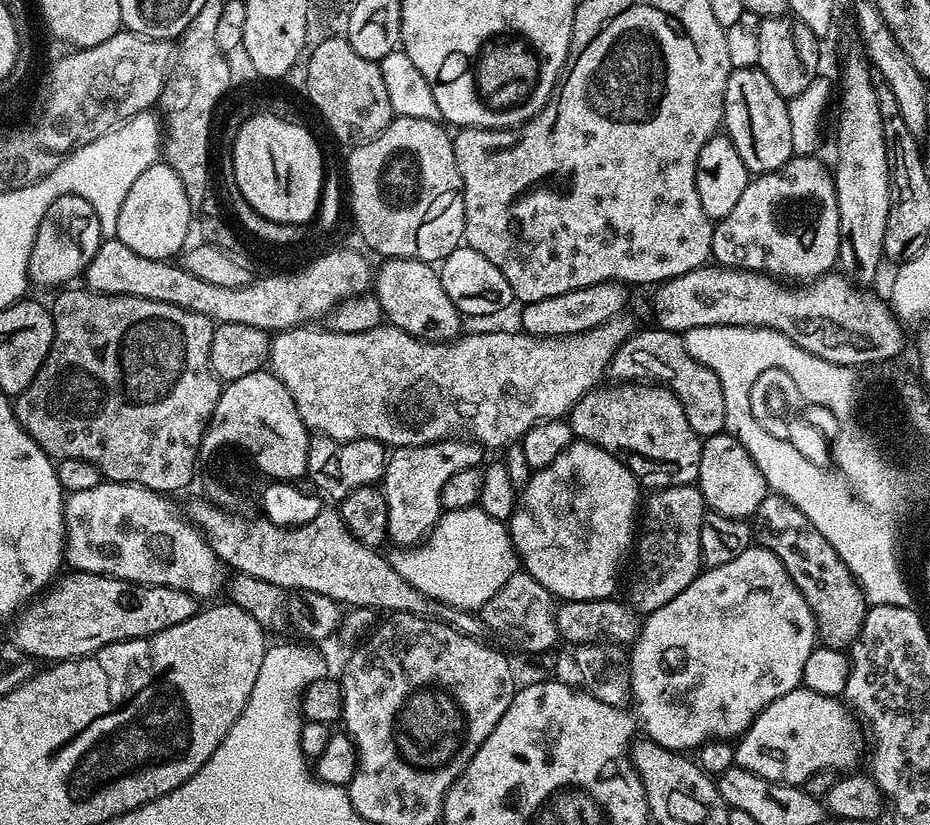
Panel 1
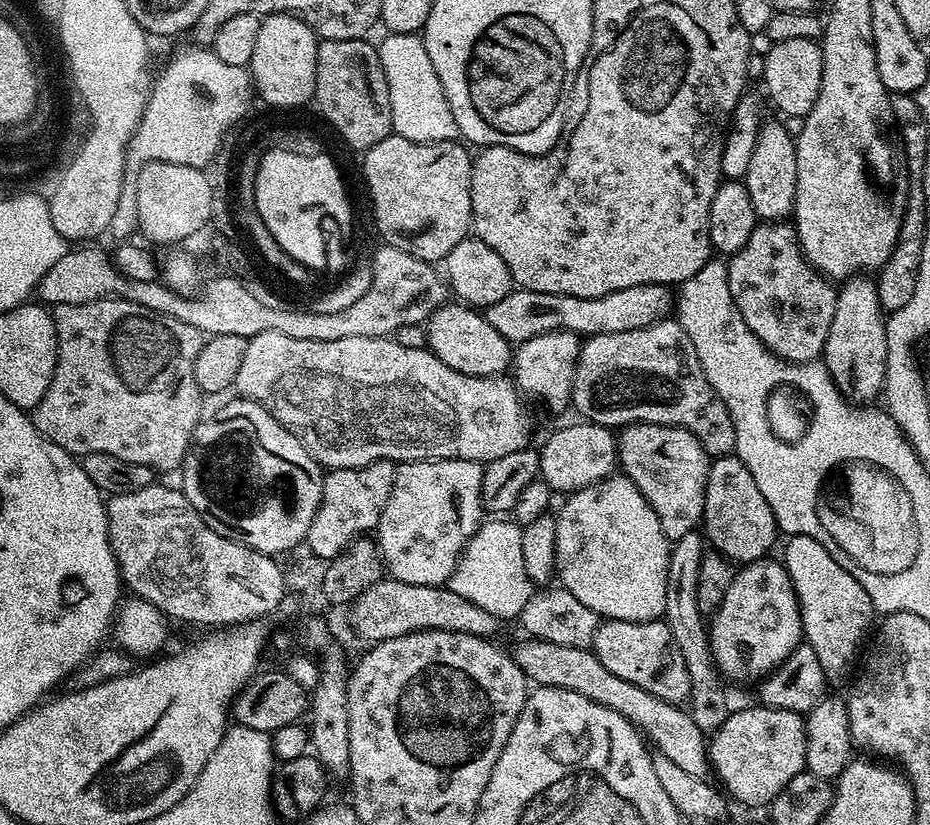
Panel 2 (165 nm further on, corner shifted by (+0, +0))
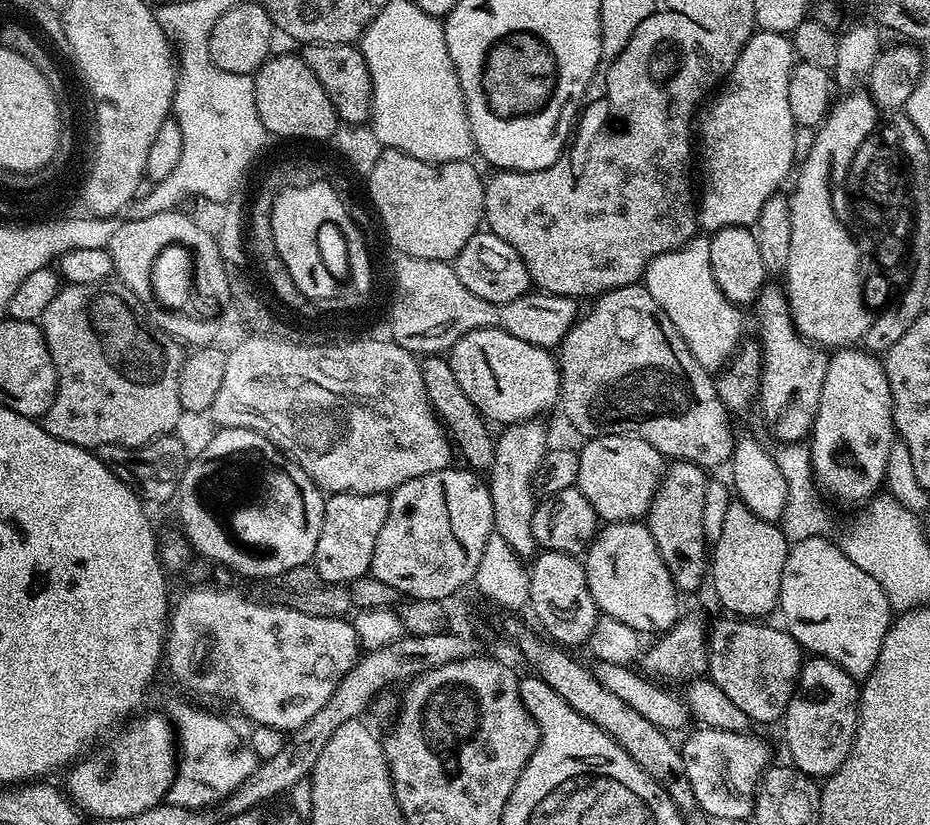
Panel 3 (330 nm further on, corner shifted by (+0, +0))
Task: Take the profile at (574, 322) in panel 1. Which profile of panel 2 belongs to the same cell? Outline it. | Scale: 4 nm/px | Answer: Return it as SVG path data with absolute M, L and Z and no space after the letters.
M547 332L515 345L514 383L517 389L529 401L541 400L552 412L567 409L572 402L572 383L581 343L581 337L574 332Z

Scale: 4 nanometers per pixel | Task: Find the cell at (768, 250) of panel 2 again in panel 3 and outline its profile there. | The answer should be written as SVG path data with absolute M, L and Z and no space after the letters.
M783 287L761 288L760 295L754 301L755 308L756 324L760 327L758 343L763 353L758 389L760 412L764 415L765 426L780 442L794 444L803 441L812 431L818 398L822 398L822 382L826 382L829 353L797 332Z

